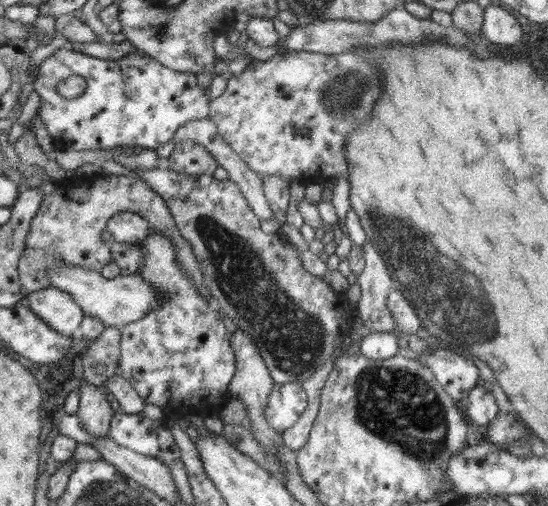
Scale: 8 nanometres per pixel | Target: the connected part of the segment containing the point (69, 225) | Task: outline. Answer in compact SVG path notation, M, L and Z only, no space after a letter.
M101 170L93 175L75 173L74 178L57 184L52 194L45 193L42 204L32 219L29 232L25 236L25 248L17 266L24 292L27 294L50 287L51 280L48 278L47 270L59 260L65 264L100 271L105 264L112 261L109 245L103 241L101 234L107 230L110 217L124 211L139 214L146 219L150 230L161 232L172 241L181 271L197 284L197 291L201 292L205 300L214 304L192 245L180 234L164 199L142 179L130 175L111 175Z

